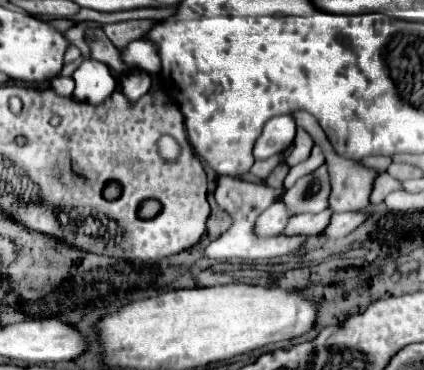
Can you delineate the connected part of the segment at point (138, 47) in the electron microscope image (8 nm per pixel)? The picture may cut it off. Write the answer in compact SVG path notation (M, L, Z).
M143 38L133 40L121 54L123 54L123 60L129 64L129 68L139 68L151 74L159 72L161 60L157 56L155 44L149 40L143 40Z

